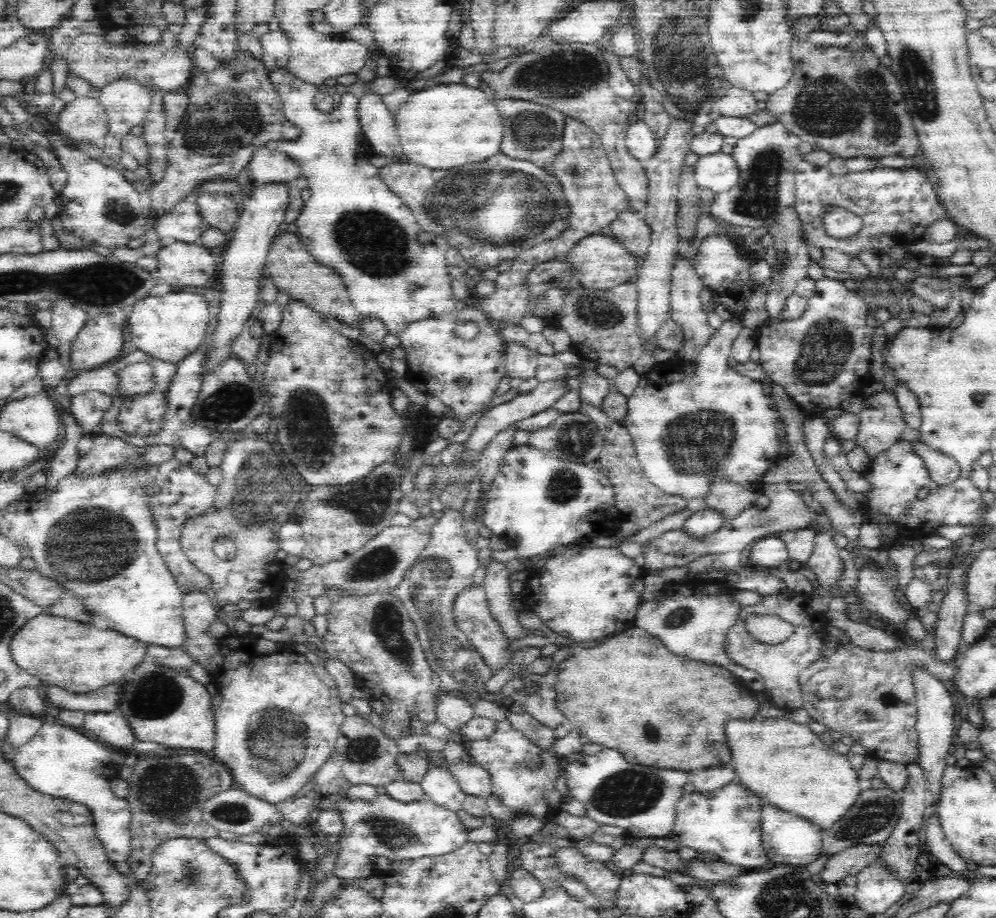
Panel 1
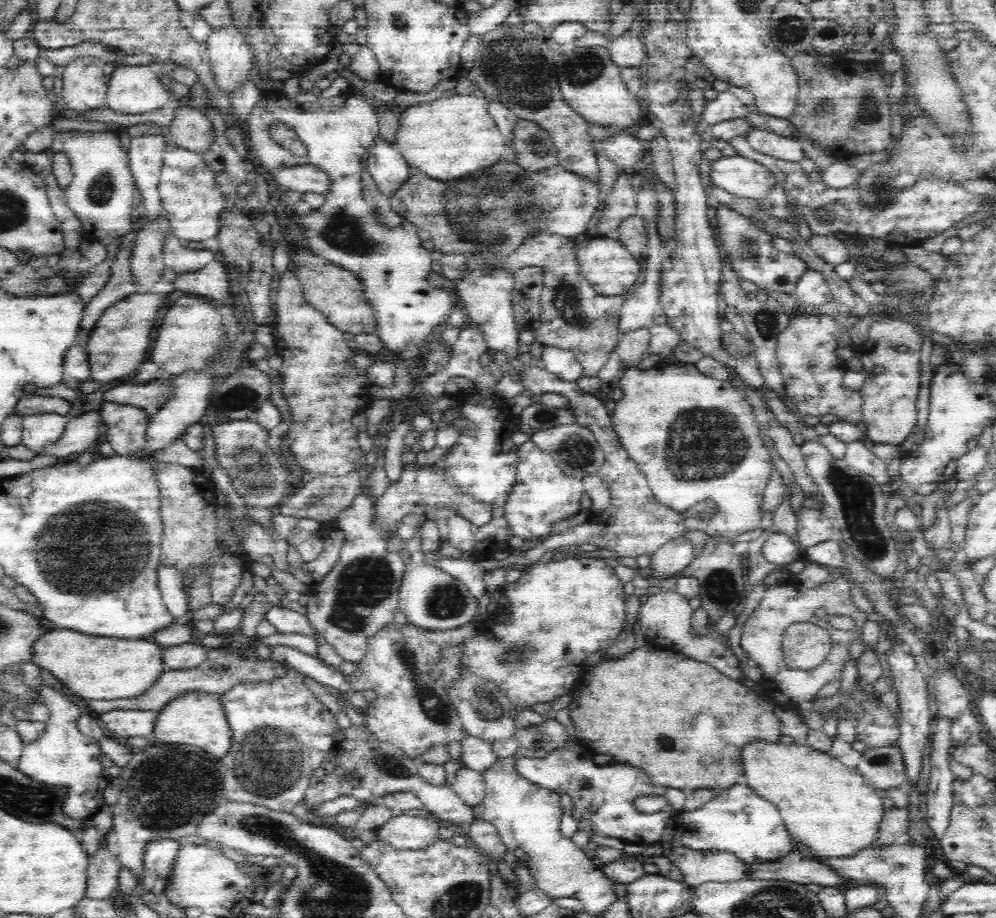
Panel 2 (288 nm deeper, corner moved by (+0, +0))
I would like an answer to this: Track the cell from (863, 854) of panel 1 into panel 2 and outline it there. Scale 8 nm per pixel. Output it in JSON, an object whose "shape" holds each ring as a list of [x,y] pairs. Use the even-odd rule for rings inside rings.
{"shape":[[[892,808],[884,814],[878,830],[878,838],[872,846],[890,846],[908,840],[906,832],[910,828],[910,812],[908,808]]]}

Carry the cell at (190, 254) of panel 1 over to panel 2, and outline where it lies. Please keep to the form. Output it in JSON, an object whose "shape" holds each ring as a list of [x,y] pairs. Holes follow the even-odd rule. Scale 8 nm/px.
{"shape":[[[210,262],[196,272],[178,274],[174,280],[174,288],[188,292],[190,296],[202,296],[204,300],[212,298],[216,302],[228,300],[228,272],[226,266],[220,262]]]}

